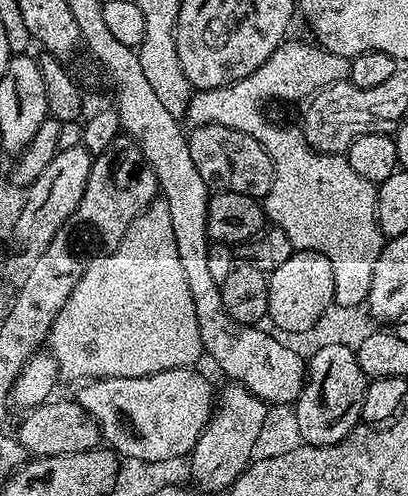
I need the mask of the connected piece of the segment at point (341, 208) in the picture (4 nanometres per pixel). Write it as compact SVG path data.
M286 40L251 75L244 76L240 81L230 83L226 87L191 93L184 118L187 123L190 121L191 127L220 124L224 128L244 132L256 139L264 148L264 152L268 152L274 165L274 179L272 188L264 199L264 213L267 219L277 229L282 230L284 236L288 236L288 240L292 240L295 251L319 254L329 260L334 277L333 304L352 308L365 303L372 288L372 274L376 268L376 260L382 255L384 245L384 235L378 226L378 191L375 183L364 180L364 176L359 176L352 168L352 164L348 164L345 154L322 154L312 149L297 125L277 126L276 123L269 122L265 112L262 111L266 102L272 101L273 98L279 98L282 102L301 103L318 91L349 79L350 59L336 56L317 44L309 45Z

